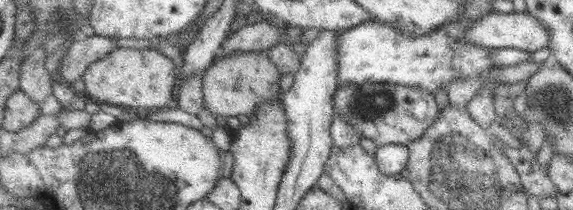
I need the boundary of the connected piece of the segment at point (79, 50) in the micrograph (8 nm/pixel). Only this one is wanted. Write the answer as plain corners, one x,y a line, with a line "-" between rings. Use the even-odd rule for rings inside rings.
95,34
93,37
83,37
73,49
67,51
62,59
59,73
56,79
70,82
72,85
79,79
84,79
88,69
96,61
102,60
105,56
121,49
114,42
113,38

